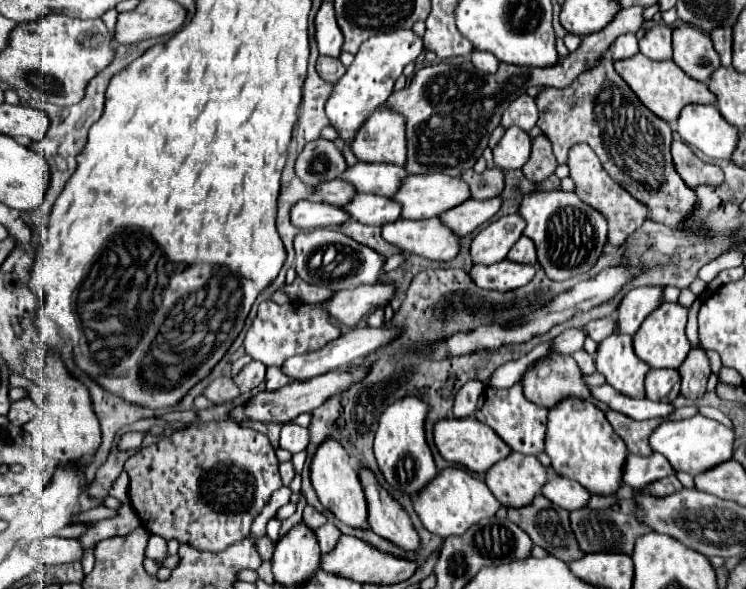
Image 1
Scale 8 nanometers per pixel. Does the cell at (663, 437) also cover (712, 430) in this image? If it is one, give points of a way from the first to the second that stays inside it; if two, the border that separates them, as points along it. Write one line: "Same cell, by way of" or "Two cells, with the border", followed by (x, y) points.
Same cell, by way of (670, 431)

